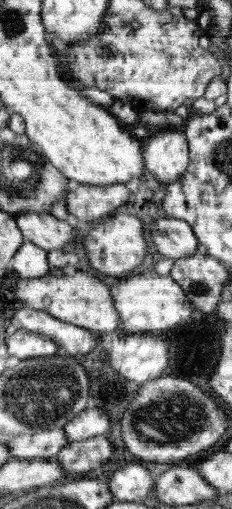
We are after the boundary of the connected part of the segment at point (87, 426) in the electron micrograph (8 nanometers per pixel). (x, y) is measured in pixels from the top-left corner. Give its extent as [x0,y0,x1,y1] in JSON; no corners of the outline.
[63,404,112,442]

